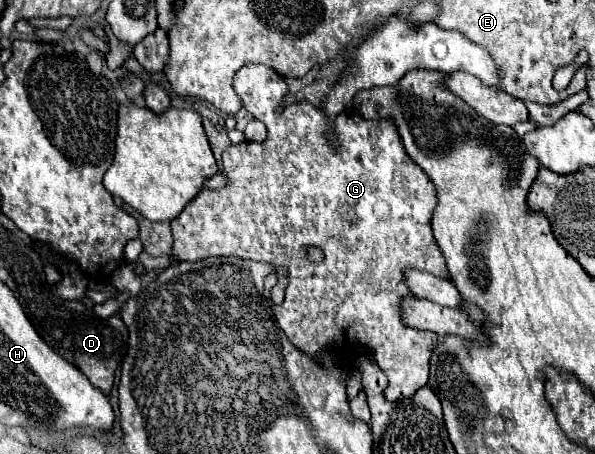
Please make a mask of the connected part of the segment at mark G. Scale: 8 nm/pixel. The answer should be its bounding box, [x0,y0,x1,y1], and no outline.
[171,64,447,402]

